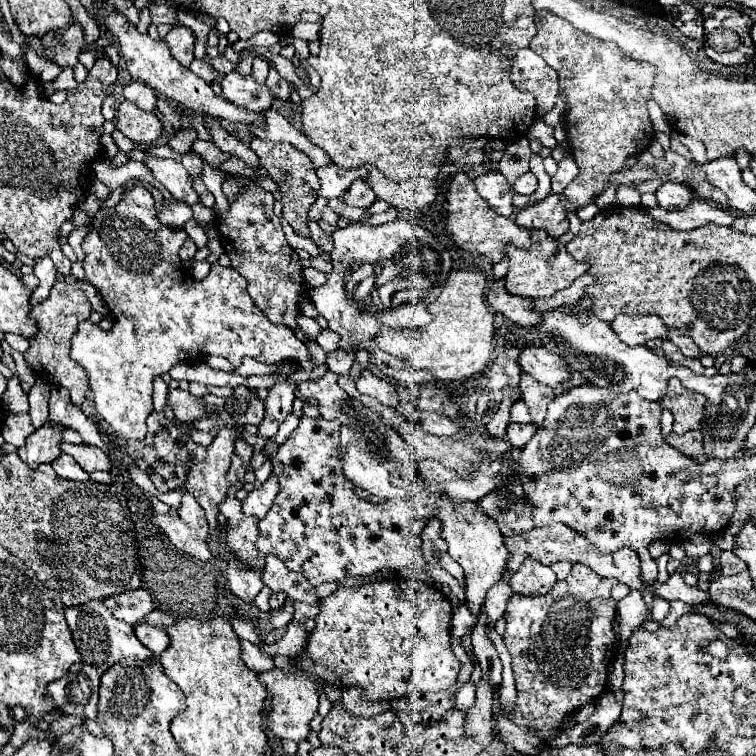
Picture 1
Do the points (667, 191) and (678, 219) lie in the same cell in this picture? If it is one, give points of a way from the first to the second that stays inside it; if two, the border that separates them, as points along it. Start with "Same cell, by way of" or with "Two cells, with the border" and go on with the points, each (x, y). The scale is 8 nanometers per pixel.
Two cells, with the border (657, 205), (664, 208), (664, 210), (672, 211), (686, 208), (686, 206), (693, 199), (695, 199)

